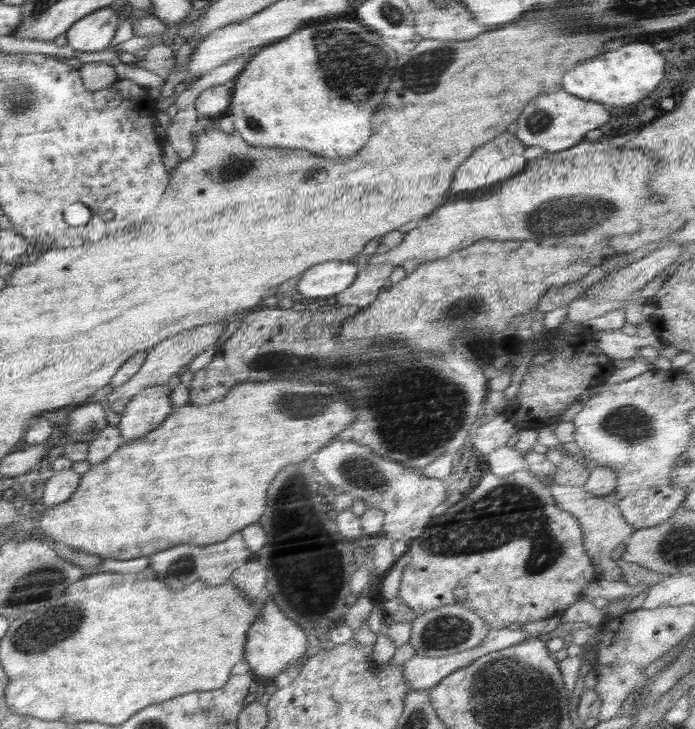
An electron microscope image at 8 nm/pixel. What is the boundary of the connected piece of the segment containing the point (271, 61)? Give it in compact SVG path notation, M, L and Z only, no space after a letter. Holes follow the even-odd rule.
M355 17L352 20L332 20L332 22L326 22L326 24L318 24L318 26L308 26L308 28L296 30L290 36L282 38L280 42L276 42L272 46L266 46L264 50L257 51L252 60L246 63L246 66L244 66L243 70L234 80L230 106L228 106L228 109L223 114L232 116L236 132L248 144L252 144L252 146L270 146L270 148L274 148L274 146L280 146L280 148L300 148L304 152L322 156L326 160L346 160L346 158L352 158L360 148L366 146L366 142L372 136L372 124L370 124L370 120L372 120L376 108L384 102L384 94L386 94L386 90L388 90L388 86L392 82L392 76L394 76L398 54L380 40L382 36L379 33L376 31L370 32L371 28L362 26L362 23ZM346 38L354 38L350 42L350 46L346 44Z

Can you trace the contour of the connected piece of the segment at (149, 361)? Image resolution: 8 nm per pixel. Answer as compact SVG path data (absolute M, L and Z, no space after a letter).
M227 320L216 322L215 324L204 324L198 326L198 328L192 328L180 332L175 336L166 338L163 342L160 342L157 346L154 346L149 352L147 352L147 358L145 362L140 366L140 369L136 371L129 380L114 389L112 394L108 394L108 398L103 400L108 403L110 410L122 414L126 404L143 388L149 388L150 386L161 386L161 384L168 383L168 380L173 374L182 372L194 359L210 346L215 346L217 340L226 330Z

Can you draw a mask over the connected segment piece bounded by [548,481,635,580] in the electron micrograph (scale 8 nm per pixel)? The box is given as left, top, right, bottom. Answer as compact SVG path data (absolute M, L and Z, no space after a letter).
M551 482L548 485L551 498L555 500L562 510L573 514L582 528L583 545L586 553L590 555L597 576L609 580L622 580L622 571L616 561L612 560L610 553L618 544L625 543L627 538L635 531L631 524L624 520L623 514L616 504L608 502L605 498L591 495L584 490L584 486L566 486Z

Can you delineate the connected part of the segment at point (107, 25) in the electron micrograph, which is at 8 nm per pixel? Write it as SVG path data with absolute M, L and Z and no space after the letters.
M102 7L77 20L65 32L67 44L75 51L98 52L110 45L120 19L111 7Z

